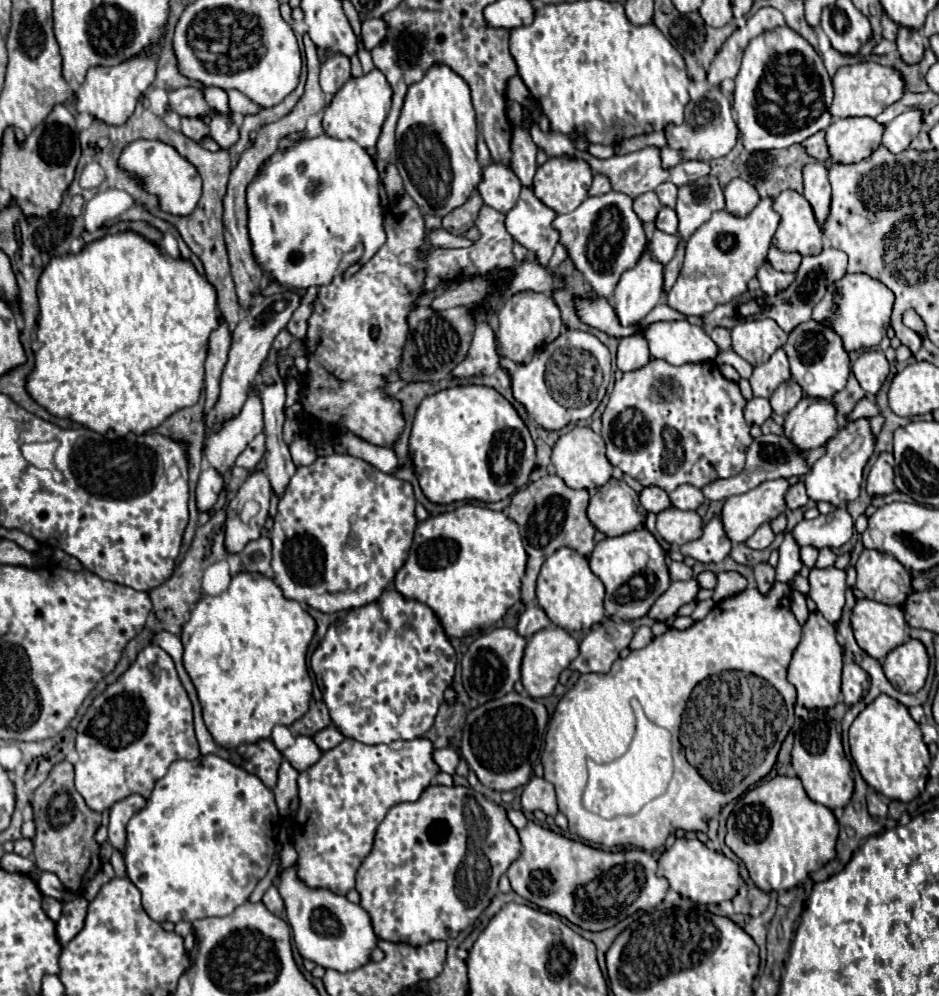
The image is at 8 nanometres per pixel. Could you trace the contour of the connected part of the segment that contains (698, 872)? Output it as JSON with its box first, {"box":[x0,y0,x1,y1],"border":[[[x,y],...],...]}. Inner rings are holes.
{"box":[658,838,740,904],"border":[[[678,838],[672,848],[668,848],[658,860],[658,876],[664,876],[670,882],[670,888],[684,898],[690,898],[696,904],[720,904],[722,900],[732,900],[740,886],[738,864],[726,858],[722,852],[708,850],[698,838]]]}

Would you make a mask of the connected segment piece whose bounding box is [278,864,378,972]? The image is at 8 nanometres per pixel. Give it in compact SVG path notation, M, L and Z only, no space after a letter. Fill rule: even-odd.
M296 864L280 872L278 890L284 898L292 936L302 958L314 960L318 966L334 968L338 972L356 970L370 960L370 952L376 948L378 938L372 930L366 910L346 900L346 896L334 894L326 888L308 888L296 876Z

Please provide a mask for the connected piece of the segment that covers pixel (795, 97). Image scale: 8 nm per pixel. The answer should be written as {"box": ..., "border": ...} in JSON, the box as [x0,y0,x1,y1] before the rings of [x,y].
{"box":[732,26,832,152],"border":[[[784,26],[784,28],[768,30],[756,36],[754,40],[750,40],[750,44],[744,50],[740,72],[736,74],[736,90],[734,90],[734,104],[732,104],[744,148],[748,148],[750,152],[756,152],[756,150],[788,148],[792,144],[804,142],[808,136],[816,134],[818,130],[828,128],[830,104],[832,104],[830,76],[822,64],[822,58],[800,34]]]}

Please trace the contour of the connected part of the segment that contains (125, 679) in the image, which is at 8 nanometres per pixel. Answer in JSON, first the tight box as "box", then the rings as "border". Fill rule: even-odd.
{"box":[76,644,200,814],"border":[[[148,644],[144,650],[140,650],[136,662],[114,684],[110,684],[102,696],[92,702],[92,706],[80,720],[76,732],[76,790],[82,794],[86,804],[100,814],[104,810],[110,810],[112,804],[122,800],[124,796],[140,794],[148,798],[156,780],[166,774],[168,766],[174,760],[194,760],[200,756],[198,742],[194,738],[192,702],[178,678],[170,654],[156,644]]]}

